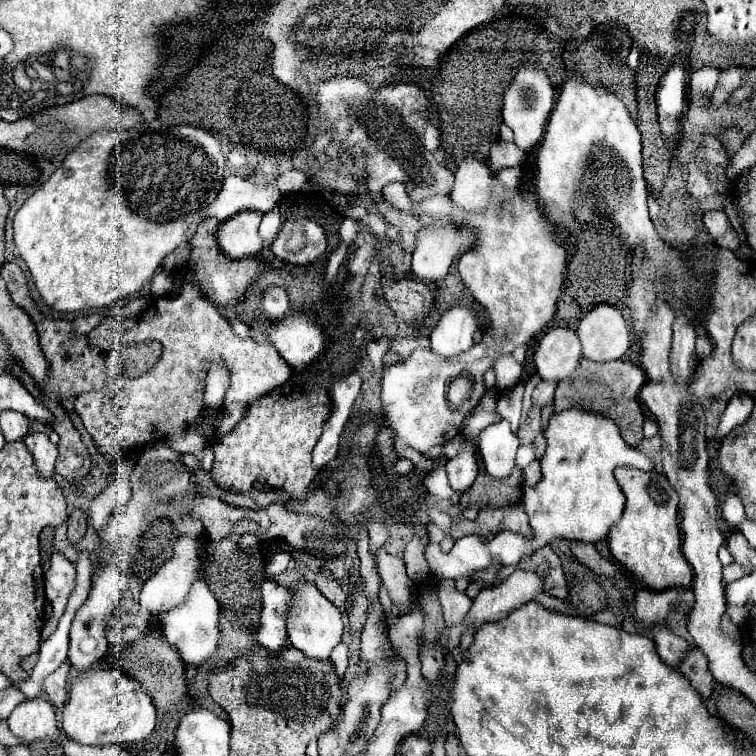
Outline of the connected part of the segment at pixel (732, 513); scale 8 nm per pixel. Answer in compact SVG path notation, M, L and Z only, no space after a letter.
M728 493L722 503L722 517L730 523L730 527L738 527L742 521L746 521L744 505L736 493Z

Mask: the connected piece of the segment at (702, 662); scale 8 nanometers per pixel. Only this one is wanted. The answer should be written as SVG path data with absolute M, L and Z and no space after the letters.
M692 647L686 653L686 657L684 657L684 661L680 663L678 669L692 683L692 687L700 693L700 697L706 701L710 697L710 693L712 693L712 683L714 683L714 677L712 677L712 673L708 669L706 655L700 649Z

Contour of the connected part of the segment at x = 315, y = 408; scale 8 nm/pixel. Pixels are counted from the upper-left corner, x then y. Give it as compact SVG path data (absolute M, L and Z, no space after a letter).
M284 385L280 389L274 389L272 393L256 399L244 419L234 427L232 433L226 433L218 443L214 443L214 467L212 467L212 479L216 481L218 487L222 489L232 489L232 491L250 491L254 489L254 483L260 481L268 487L282 489L293 499L305 499L311 482L317 475L310 461L312 449L316 441L322 435L322 425L330 417L330 397L324 389L310 385L310 387L290 387Z

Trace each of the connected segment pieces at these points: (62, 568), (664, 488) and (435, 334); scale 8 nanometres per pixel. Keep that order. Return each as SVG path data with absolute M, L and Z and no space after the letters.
M52 553L52 565L48 573L44 575L44 587L46 587L46 597L52 603L52 617L44 623L42 629L42 639L50 637L56 631L58 619L64 613L68 595L74 587L74 577L76 577L76 567L60 553Z
M616 467L614 477L626 495L626 505L622 519L610 527L610 553L654 591L662 591L666 587L690 587L692 569L680 547L678 495L668 479L660 471L640 471L632 467Z
M452 307L434 327L430 335L430 349L442 357L456 357L472 347L472 337L478 329L478 319L468 307Z

